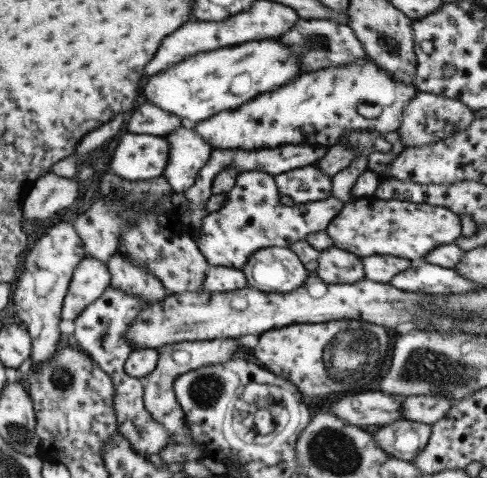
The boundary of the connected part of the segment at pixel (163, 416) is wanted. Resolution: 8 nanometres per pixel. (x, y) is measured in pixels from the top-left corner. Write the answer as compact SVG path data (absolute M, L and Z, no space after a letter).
M222 338L210 339L210 340L204 340L204 341L198 340L198 341L192 341L192 342L181 342L180 344L171 343L170 345L164 345L164 346L161 346L159 349L157 349L157 351L159 352L159 359L158 359L156 368L150 374L148 374L148 376L143 378L143 385L144 385L143 402L144 402L144 406L146 406L146 410L148 410L148 412L150 412L150 416L152 416L152 418L154 418L154 420L156 420L156 422L158 422L159 424L162 424L162 426L164 426L164 428L166 428L166 432L168 432L168 434L170 434L170 441L172 443L194 444L194 445L198 445L201 448L201 450L204 449L204 446L202 446L200 444L196 444L196 441L194 441L194 437L190 437L190 431L188 431L188 426L187 426L184 411L182 410L180 404L178 404L178 400L177 400L176 394L174 392L174 380L176 380L176 377L178 377L178 376L180 376L180 375L182 375L190 370L198 369L202 366L206 366L206 365L224 363L224 362L228 361L228 359L232 359L232 355L239 349L238 348L238 346L239 346L238 340L239 340L239 338L225 338L225 340L223 340Z

